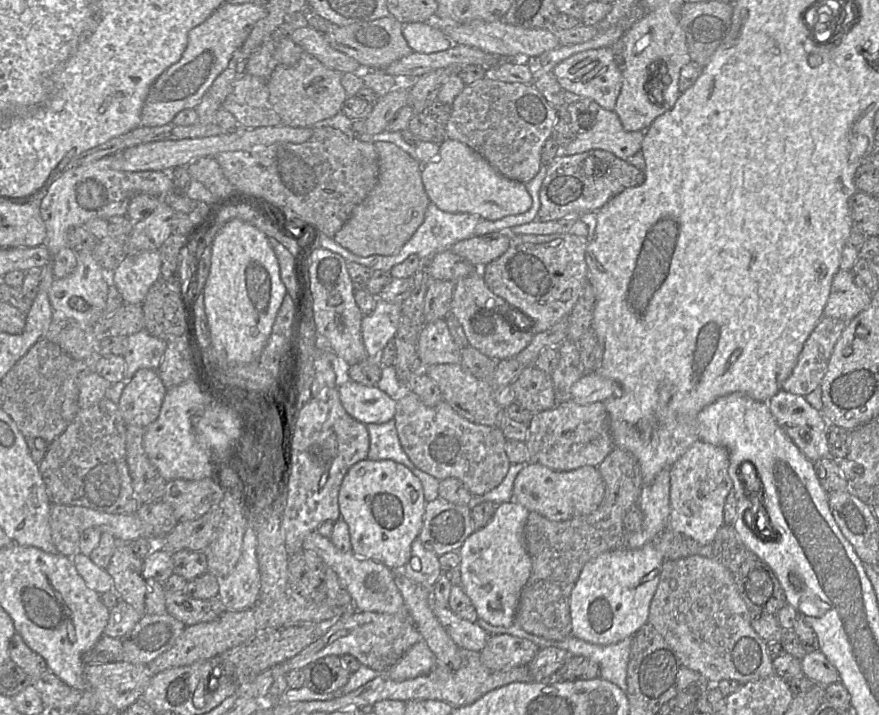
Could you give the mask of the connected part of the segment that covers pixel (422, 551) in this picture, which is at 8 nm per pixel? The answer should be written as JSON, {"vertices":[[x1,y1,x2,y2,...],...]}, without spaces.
{"vertices":[[418,537,411,544,409,560,400,571,394,572,428,589,432,588,442,574,439,556,427,549]]}

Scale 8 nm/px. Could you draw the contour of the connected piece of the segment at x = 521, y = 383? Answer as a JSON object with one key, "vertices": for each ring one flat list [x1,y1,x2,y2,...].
{"vertices":[[534,365,524,366,510,385,514,401,531,413,549,410,557,404,551,375]]}

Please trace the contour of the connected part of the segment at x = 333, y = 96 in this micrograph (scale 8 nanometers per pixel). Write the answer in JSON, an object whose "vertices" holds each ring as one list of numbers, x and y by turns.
{"vertices":[[304,52,293,66,277,65,267,80,269,101,283,125,314,127,341,112,347,94,341,84,343,73,327,68,316,57]]}

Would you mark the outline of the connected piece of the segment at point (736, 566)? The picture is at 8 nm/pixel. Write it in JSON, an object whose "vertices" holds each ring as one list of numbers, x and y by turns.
{"vertices":[[723,524,711,544,711,557,719,560,730,571,749,611,776,615,787,604,785,593,773,570,742,543,732,524]]}

